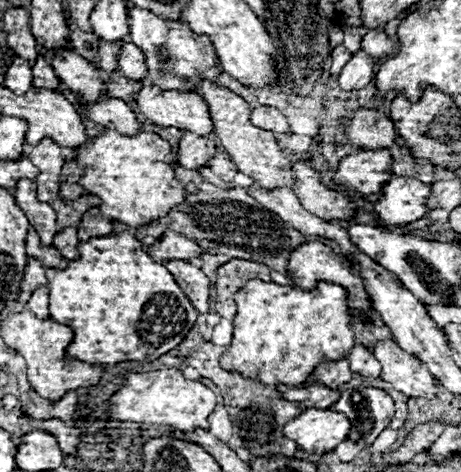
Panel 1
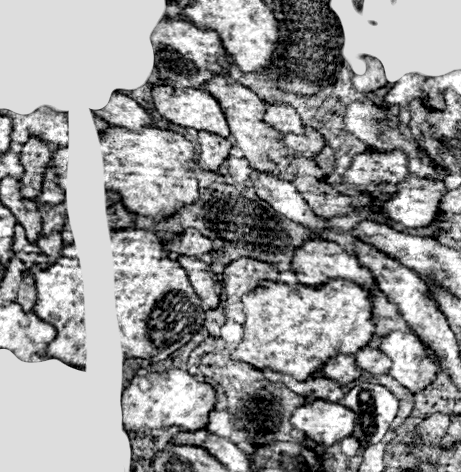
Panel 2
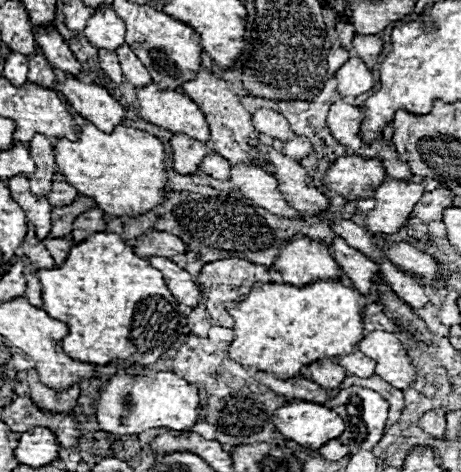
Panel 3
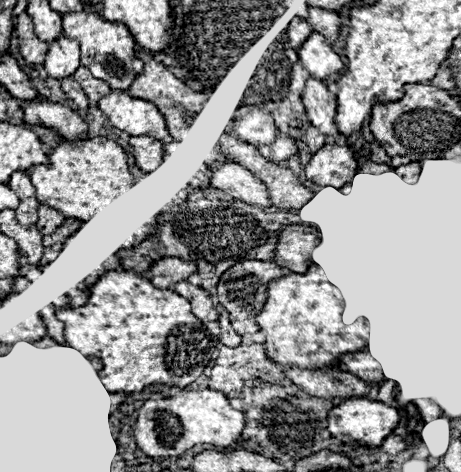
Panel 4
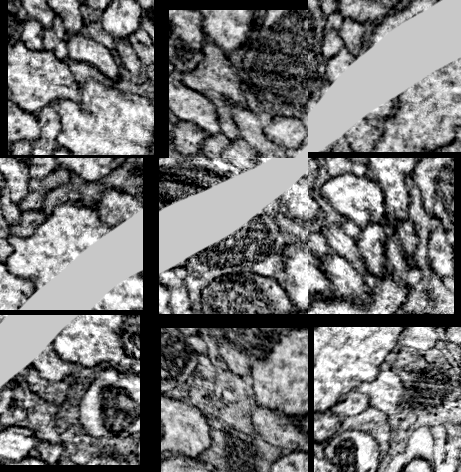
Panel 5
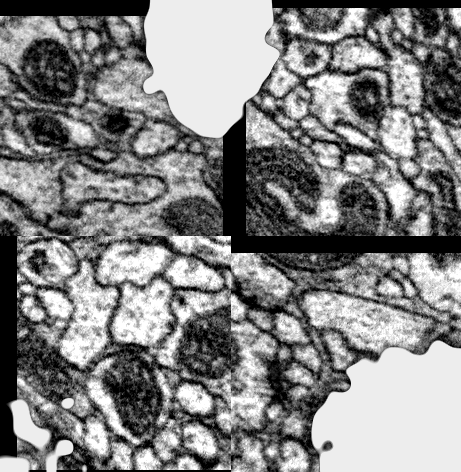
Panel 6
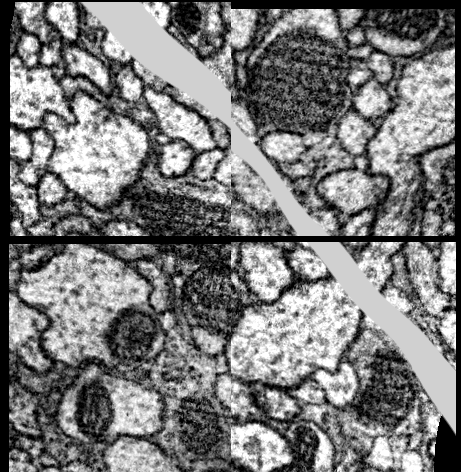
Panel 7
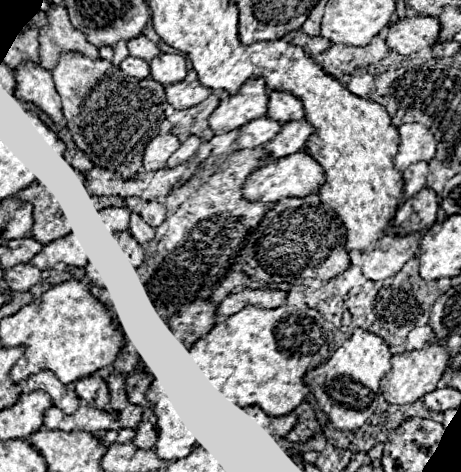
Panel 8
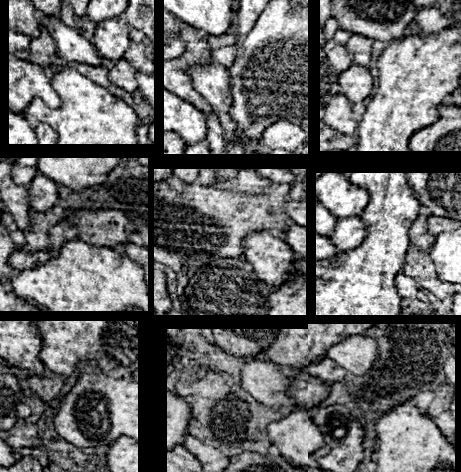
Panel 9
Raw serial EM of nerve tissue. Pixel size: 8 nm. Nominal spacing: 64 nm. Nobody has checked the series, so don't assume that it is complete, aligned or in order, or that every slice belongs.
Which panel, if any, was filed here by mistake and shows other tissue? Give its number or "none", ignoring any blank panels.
6

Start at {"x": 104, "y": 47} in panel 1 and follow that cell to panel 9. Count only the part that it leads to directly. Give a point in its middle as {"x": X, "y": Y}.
{"x": 123, "y": 76}

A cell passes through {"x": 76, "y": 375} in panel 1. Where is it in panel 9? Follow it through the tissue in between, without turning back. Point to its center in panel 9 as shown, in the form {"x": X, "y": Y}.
{"x": 17, "y": 339}

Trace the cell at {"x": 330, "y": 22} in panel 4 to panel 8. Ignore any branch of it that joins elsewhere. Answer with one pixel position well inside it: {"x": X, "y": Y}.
{"x": 140, "y": 45}

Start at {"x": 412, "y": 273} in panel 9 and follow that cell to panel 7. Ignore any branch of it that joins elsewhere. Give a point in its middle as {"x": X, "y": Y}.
{"x": 423, "y": 269}

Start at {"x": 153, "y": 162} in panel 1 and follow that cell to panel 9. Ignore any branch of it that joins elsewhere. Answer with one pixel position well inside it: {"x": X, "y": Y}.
{"x": 96, "y": 131}

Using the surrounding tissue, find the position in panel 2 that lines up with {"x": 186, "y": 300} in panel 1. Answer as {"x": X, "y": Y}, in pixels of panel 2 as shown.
{"x": 199, "y": 298}

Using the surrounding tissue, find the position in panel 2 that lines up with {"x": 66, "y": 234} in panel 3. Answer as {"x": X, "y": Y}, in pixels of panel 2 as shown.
{"x": 54, "y": 236}

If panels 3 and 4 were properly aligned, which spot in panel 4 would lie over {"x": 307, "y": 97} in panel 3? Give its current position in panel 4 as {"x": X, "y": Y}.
{"x": 278, "y": 79}

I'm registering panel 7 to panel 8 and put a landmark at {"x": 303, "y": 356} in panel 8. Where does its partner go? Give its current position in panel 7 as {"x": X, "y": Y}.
{"x": 108, "y": 349}

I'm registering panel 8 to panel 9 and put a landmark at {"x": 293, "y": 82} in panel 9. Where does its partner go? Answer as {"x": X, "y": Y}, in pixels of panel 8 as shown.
{"x": 129, "y": 117}

